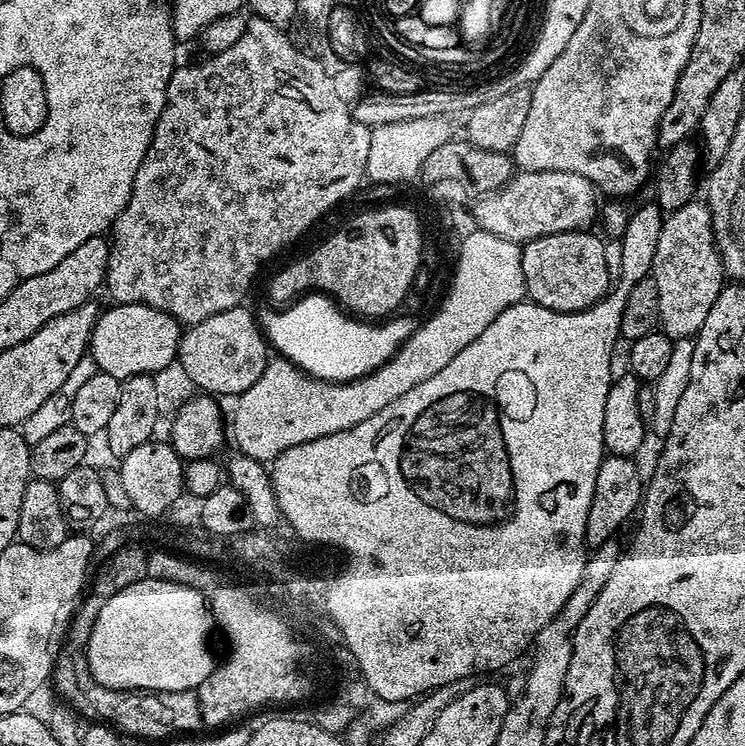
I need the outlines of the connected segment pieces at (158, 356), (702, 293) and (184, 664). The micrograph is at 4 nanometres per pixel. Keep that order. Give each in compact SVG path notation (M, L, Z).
M118 304L105 307L92 331L90 355L97 369L119 381L131 376L152 376L178 360L182 326L170 314L145 304Z
M694 198L686 206L667 213L654 253L650 279L658 286L659 327L673 341L695 337L714 298L726 286L724 264L712 229L712 215L707 203Z
M145 578L118 590L98 610L84 656L94 682L115 692L191 692L213 670L212 652L208 649L208 631L213 628L203 591Z

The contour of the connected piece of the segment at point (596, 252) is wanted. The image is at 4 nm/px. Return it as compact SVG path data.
M559 232L534 238L521 247L524 291L531 303L555 312L581 312L608 295L608 252L604 249L605 241L594 233Z

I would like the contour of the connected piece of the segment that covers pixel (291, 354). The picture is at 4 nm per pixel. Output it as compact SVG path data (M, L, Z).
M308 294L284 309L270 306L256 312L261 331L281 357L317 379L347 382L368 375L398 352L418 326L412 316L399 316L370 326L344 313L329 297Z

